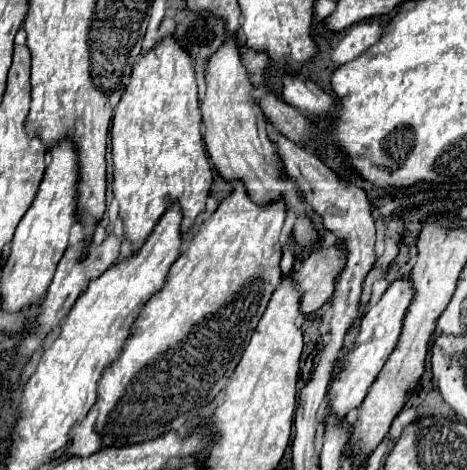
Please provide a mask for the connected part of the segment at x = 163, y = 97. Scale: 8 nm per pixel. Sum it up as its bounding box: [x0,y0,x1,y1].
[111,35,213,253]

